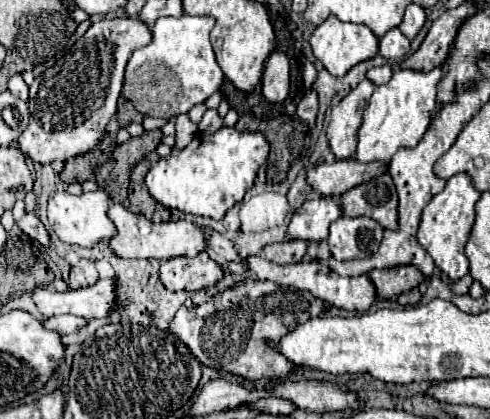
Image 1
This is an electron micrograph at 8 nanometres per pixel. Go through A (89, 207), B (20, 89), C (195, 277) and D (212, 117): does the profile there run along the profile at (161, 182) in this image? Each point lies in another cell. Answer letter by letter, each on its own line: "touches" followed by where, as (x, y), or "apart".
A: apart
B: apart
C: apart
D: touches (213, 132)

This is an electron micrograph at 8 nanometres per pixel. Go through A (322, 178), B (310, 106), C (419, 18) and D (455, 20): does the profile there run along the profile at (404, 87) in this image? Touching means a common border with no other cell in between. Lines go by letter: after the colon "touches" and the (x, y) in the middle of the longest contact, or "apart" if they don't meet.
A: touches (368, 161)
B: apart
C: apart
D: touches (418, 70)

